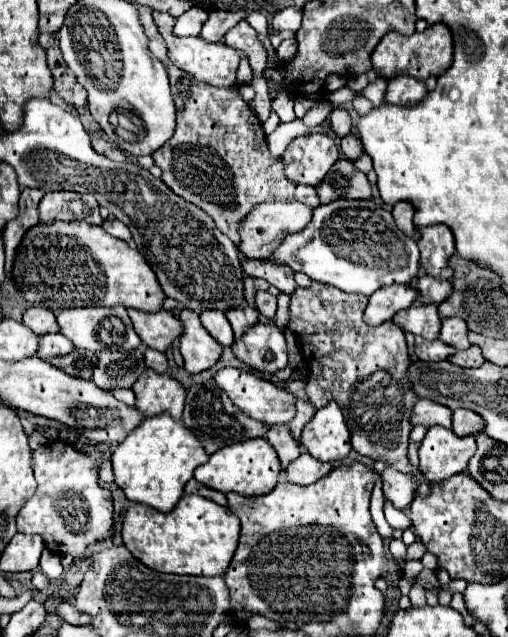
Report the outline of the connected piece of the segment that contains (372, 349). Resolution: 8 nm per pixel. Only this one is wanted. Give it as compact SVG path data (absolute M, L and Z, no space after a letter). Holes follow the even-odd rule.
M312 283L310 289L298 287L292 293L288 329L296 333L304 363L308 365L306 395L316 407L336 401L346 415L344 419L352 433L352 447L364 457L384 461L402 473L414 475L414 479L418 479L416 495L426 495L430 485L422 479L420 469L412 467L408 461L412 431L410 411L418 395L414 395L406 379L410 355L404 331L392 321L380 327L368 327L362 319L366 303L366 295L350 295L322 283ZM376 373L386 373L386 383L360 383Z

